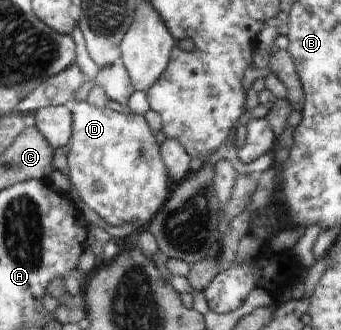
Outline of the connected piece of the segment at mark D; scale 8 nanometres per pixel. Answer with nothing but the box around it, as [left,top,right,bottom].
[64,101,174,231]

